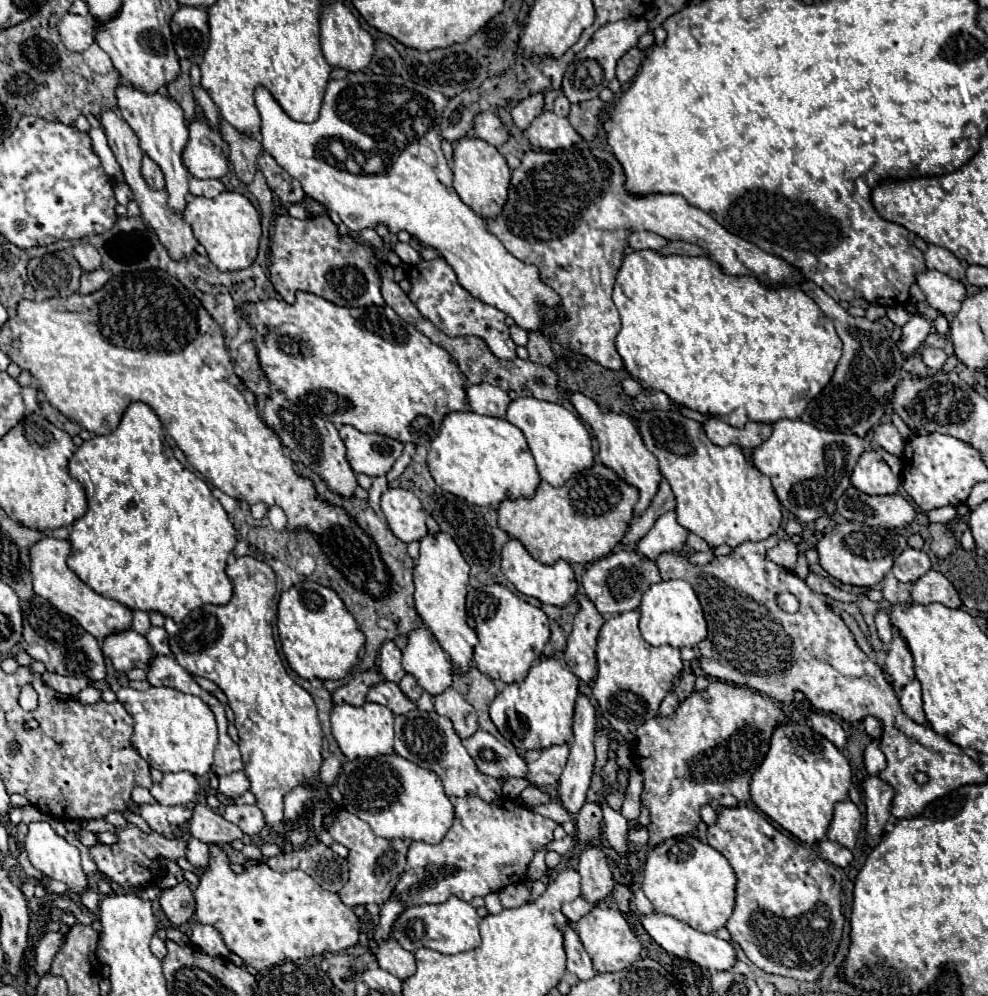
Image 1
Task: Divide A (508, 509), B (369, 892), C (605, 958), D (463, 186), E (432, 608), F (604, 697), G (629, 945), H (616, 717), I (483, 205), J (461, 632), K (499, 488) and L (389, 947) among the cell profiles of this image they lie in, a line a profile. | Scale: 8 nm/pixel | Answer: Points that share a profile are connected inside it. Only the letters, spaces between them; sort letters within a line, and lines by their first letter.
A
B
C G
D I
E J
F H
K
L

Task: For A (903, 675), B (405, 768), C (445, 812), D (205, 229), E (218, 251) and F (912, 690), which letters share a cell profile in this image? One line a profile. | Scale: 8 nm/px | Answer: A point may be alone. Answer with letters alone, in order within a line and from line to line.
A
B C
D E
F

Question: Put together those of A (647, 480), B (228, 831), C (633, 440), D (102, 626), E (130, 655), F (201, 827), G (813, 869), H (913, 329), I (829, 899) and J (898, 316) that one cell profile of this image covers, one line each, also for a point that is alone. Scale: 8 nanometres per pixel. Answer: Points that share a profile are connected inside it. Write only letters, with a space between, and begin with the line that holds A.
A C
B F
D
E
G I
H
J

